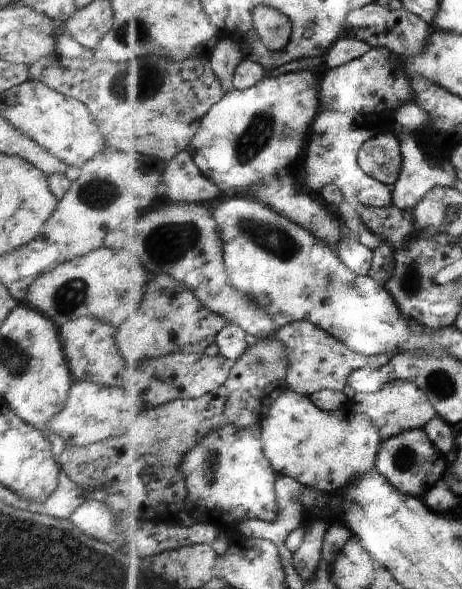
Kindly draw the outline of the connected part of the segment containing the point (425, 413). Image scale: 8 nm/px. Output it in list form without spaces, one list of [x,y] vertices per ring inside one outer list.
[[[395,380],[385,384],[379,391],[357,393],[354,404],[358,410],[369,416],[373,424],[376,424],[384,442],[413,429],[425,429],[438,416],[436,405],[428,397],[428,393],[416,382],[409,380]]]

